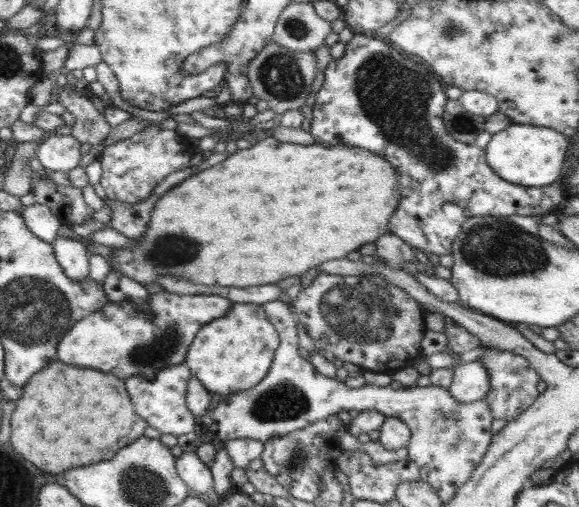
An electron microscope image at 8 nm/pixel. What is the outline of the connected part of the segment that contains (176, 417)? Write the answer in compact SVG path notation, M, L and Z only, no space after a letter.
M183 361L180 365L169 365L152 377L143 375L131 375L126 379L126 389L130 393L130 399L134 403L136 413L146 420L146 423L154 429L158 429L161 434L173 436L184 435L194 431L195 416L186 405L187 385L193 375L189 367Z

